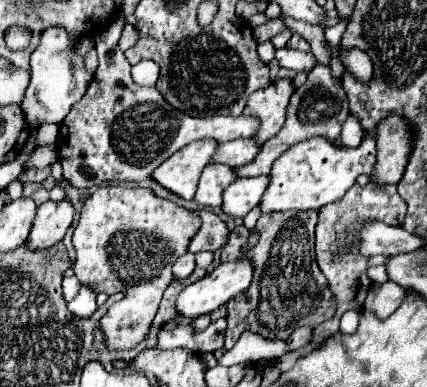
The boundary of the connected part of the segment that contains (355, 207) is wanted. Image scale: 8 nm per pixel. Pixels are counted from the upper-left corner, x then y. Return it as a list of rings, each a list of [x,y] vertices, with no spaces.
[[[369,182],[367,186],[353,184],[353,188],[349,188],[349,192],[345,194],[343,200],[339,200],[335,204],[327,204],[319,210],[319,218],[315,228],[316,261],[319,262],[321,272],[329,280],[331,292],[335,294],[339,308],[337,308],[335,318],[331,318],[329,322],[325,322],[313,330],[313,342],[323,342],[323,340],[331,338],[333,334],[337,334],[339,332],[339,318],[347,310],[357,310],[357,312],[363,310],[363,302],[365,302],[367,290],[371,288],[373,280],[367,276],[369,256],[363,256],[359,252],[357,232],[361,230],[361,226],[365,222],[373,222],[373,220],[385,222],[389,226],[401,226],[401,220],[405,218],[405,210],[407,210],[407,204],[397,194],[397,186],[393,186],[393,184],[377,186],[375,182]]]

